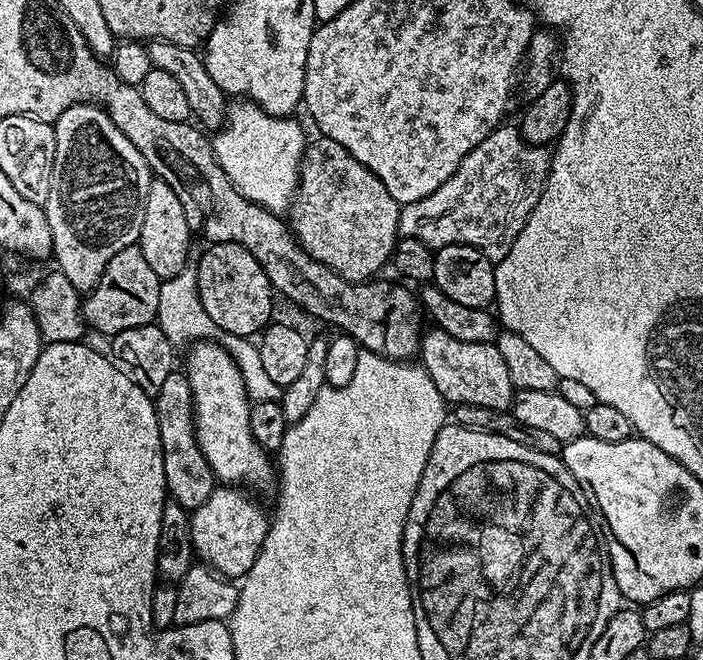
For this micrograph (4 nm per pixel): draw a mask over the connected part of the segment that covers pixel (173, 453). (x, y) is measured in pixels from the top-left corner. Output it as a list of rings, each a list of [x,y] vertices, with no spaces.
[[[173,370],[166,378],[166,382],[162,382],[162,390],[158,390],[154,403],[164,451],[167,495],[176,499],[187,510],[194,510],[202,506],[206,498],[210,498],[210,494],[218,487],[218,477],[212,471],[210,462],[204,457],[200,443],[196,440],[196,414],[187,375],[183,371]]]

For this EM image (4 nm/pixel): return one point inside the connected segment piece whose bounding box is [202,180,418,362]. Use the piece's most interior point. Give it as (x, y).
(378, 317)

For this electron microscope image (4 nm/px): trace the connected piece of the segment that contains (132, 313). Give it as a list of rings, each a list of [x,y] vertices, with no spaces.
[[[139,246],[118,250],[106,266],[95,287],[83,297],[82,317],[89,329],[101,332],[105,338],[118,335],[122,330],[134,330],[157,319],[159,292],[162,278],[150,270],[150,262],[142,258]]]

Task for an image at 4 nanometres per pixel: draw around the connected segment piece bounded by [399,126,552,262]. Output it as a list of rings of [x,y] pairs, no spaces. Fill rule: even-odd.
[[[519,127],[495,128],[434,194],[401,207],[399,235],[418,238],[433,250],[448,244],[474,246],[487,260],[499,262],[526,226],[551,168],[552,152],[545,145],[525,140]]]

